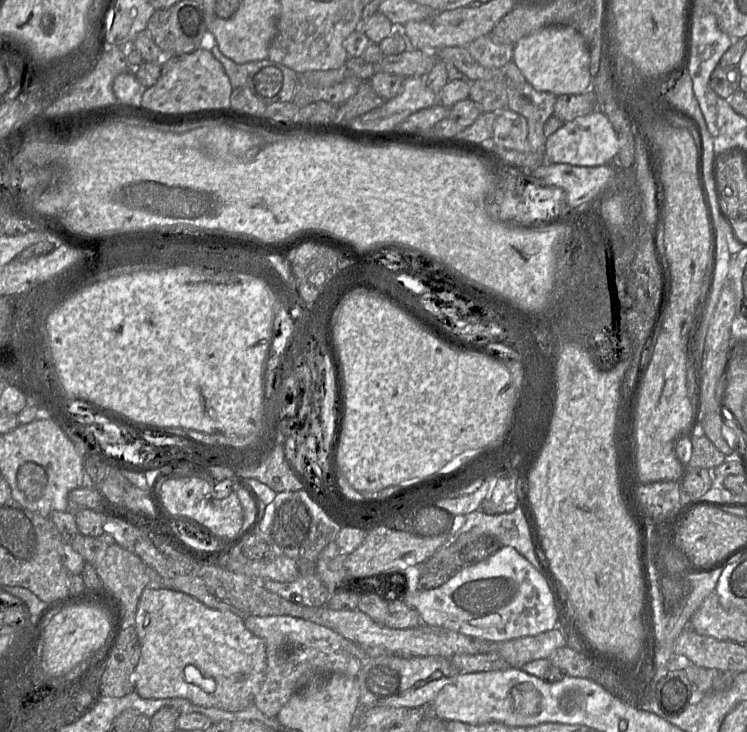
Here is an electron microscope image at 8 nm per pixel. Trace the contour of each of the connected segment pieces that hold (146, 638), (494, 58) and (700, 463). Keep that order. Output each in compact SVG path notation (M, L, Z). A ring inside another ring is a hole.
M148 586L140 596L135 613L140 655L133 672L134 691L144 699L182 698L195 705L229 712L254 704L267 671L266 645L246 628L244 618L231 611L209 608L180 591Z
M489 35L482 36L466 47L480 65L486 68L502 69L512 61L515 45L495 43Z
M699 431L689 438L679 438L677 456L685 469L704 468L713 470L726 460L726 456L714 446L704 433Z

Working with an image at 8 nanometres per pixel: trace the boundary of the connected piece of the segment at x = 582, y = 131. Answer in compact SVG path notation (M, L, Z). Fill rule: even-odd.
M595 110L588 115L564 123L546 139L546 159L549 163L565 163L574 166L617 165L620 161L619 141L609 119Z

